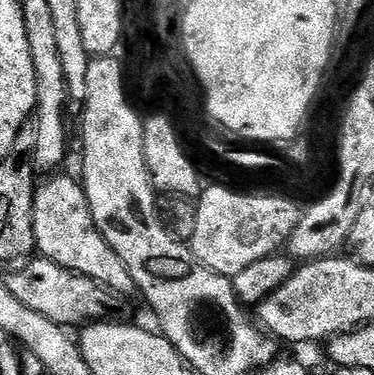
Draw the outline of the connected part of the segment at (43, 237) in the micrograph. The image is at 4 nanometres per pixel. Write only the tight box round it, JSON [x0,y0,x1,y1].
[32,173,136,295]

